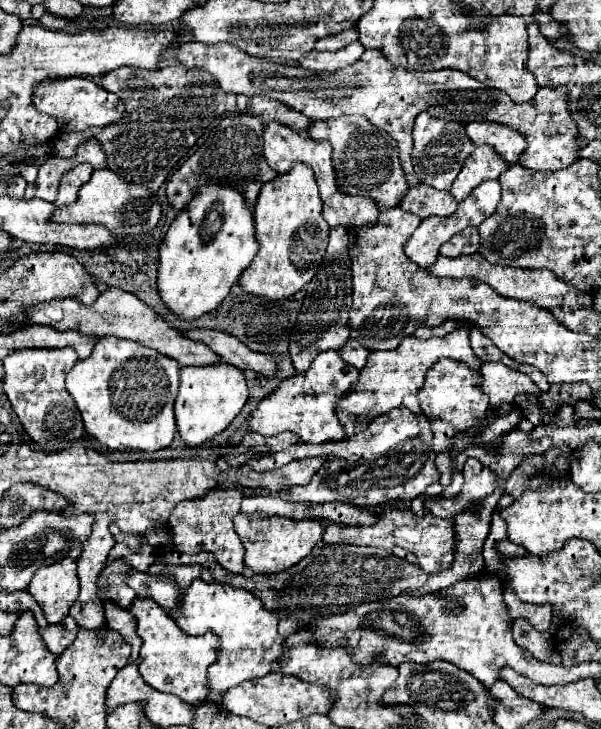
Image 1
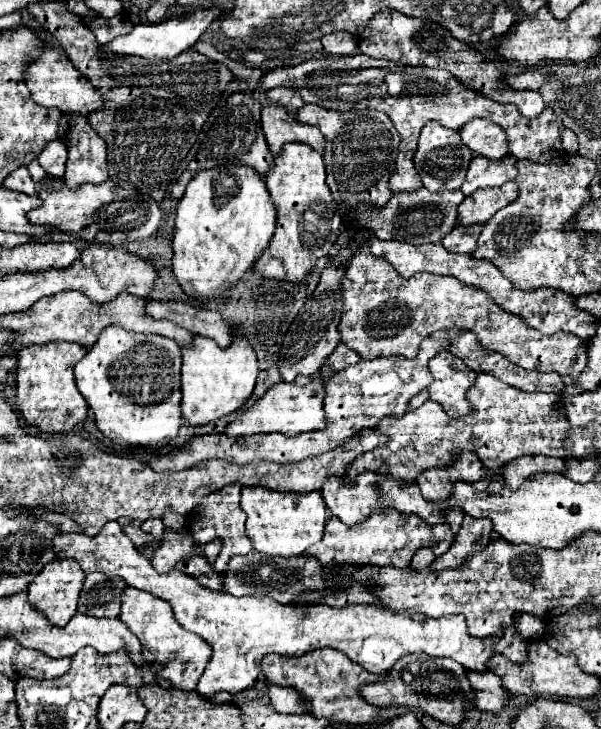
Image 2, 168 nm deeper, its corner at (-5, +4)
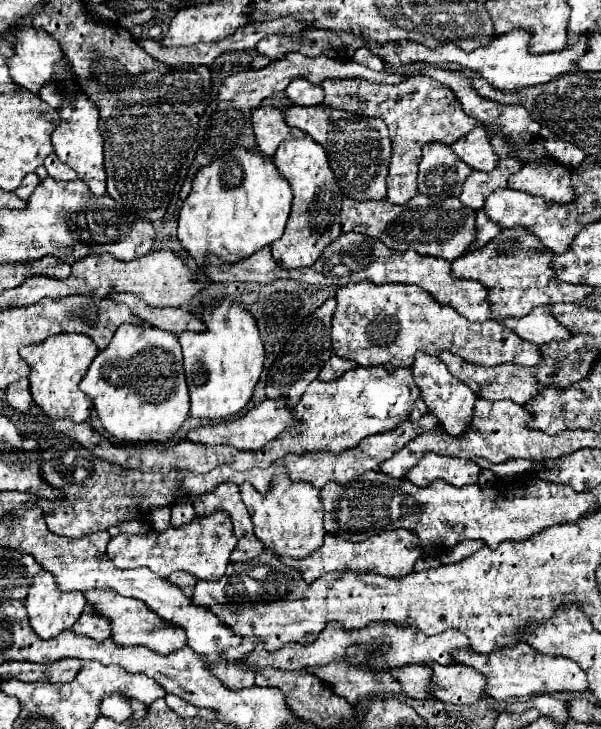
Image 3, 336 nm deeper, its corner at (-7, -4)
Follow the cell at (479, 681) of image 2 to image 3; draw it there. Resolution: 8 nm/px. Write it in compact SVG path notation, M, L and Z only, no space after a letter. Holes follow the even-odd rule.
M452 663L452 665L430 665L434 669L432 683L436 689L436 697L444 703L454 705L474 705L478 703L486 693L486 677L482 673L476 673L472 667Z

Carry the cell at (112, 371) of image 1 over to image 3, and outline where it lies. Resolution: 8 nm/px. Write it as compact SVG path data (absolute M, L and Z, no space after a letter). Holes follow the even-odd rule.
M124 323L116 329L112 341L104 351L96 355L90 369L86 371L84 379L80 381L80 389L92 399L94 409L104 425L104 429L122 443L166 443L170 441L180 425L188 417L188 387L184 379L184 367L182 367L182 351L178 337L160 331L152 325L136 327L130 323Z

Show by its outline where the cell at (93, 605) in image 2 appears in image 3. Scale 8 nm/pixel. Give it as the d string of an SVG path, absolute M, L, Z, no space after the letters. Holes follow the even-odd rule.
M86 605L84 613L80 615L80 619L72 627L72 631L78 635L88 635L96 641L104 641L110 637L112 627L108 625L108 617L96 617L96 613L92 613L92 609L88 609L88 605Z

